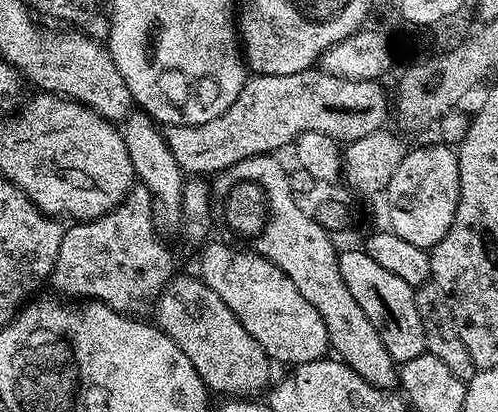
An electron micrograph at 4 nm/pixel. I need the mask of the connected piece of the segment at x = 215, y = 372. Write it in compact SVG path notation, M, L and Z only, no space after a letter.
M174 276L157 294L155 309L156 305L155 324L157 328L162 329L180 347L183 355L187 355L187 359L191 359L191 363L195 367L195 371L199 371L206 389L214 394L225 393L221 395L257 395L260 394L257 392L261 388L264 390L270 384L271 359L265 354L263 347L259 347L259 343L255 343L255 339L251 339L251 335L247 335L243 323L239 323L239 319L235 319L231 307L227 307L227 303L223 303L223 299L219 299L219 295L215 295L215 291L211 291L211 287L207 287L200 276Z

